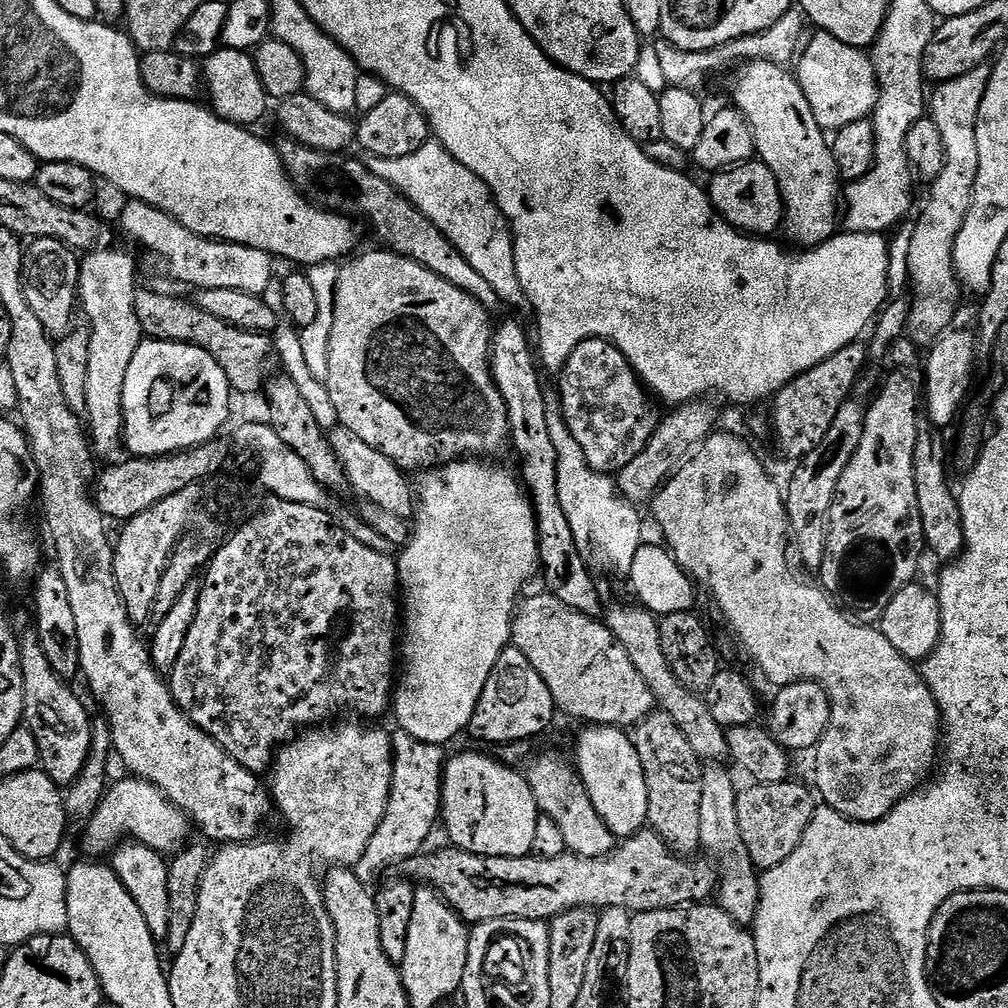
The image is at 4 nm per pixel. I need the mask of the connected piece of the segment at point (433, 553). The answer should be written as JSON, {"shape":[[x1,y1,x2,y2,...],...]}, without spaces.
{"shape":[[461,458,459,460,453,460,450,464,442,464,435,468,429,468,419,477,420,480,420,490,418,486,418,507,414,512,414,531,411,533,411,540,407,545,405,545,398,556,398,588,402,593,402,668,404,664,404,673,399,673,398,683,394,688,394,713,396,712,396,720,400,725,398,725,399,731,410,734,414,738,418,738,422,742,430,742,431,744,439,744,441,746,448,746,448,743,459,734,460,731,467,729,472,723,472,715,474,710,478,706,480,701,480,695,482,690,486,686,486,678,490,678,490,670,494,670,494,666,498,662,500,653,504,651,505,648,509,647,512,638,512,622,516,615,516,609,518,607,518,601,521,599,520,591,524,588,524,583,531,578,532,575,537,575,538,569,540,568,540,539,536,537,536,513,532,511,532,501,525,489,522,487,522,480,519,475,516,476,508,468,503,468,502,465,492,462,485,462,480,458]]}

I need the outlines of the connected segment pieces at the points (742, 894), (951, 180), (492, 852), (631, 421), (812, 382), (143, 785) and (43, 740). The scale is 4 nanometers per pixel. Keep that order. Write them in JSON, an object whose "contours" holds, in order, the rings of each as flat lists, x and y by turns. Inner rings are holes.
{"contours":[[[712,762,705,767,702,778,702,802,700,804,700,821,702,838,701,849,712,848,713,857,720,856,719,867,722,879,718,884,718,907,734,922,748,926,755,921,756,911,760,905,760,876,753,867,751,858,744,848,742,834,738,826,738,785,732,776,719,763],[724,867,724,872,723,868]],[[991,67,975,68,970,74,962,74,953,80,946,80,935,85,936,93,932,96,932,112,930,119,942,134,942,142,946,145,946,166,942,166,942,174,932,181,928,196,928,205,920,216,920,221,912,228,912,237,908,240,908,276,912,279,912,296,908,309,908,331,906,335,918,346,928,346,941,334,949,331,952,319,956,316,956,303,962,297,960,282,956,278,954,266,954,242,958,238,958,230,962,230,962,222,970,210,970,202,974,194,974,184,978,182,978,106,982,106,982,98,986,94,988,79,992,77]],[[460,752,445,763,440,785,442,828,448,831,449,841,463,852,479,856,529,855,534,846,534,826,542,813,534,802,527,775,492,756]],[[608,340,582,342,560,369,558,379,560,379,558,395,564,421,566,426,570,426,570,434,574,434,578,446,582,446,582,454,586,454,589,468,597,474,603,474,603,472,619,474,629,460,642,454,649,438,660,425,662,416,661,413,656,413,657,405,648,389,641,384,640,377,632,369,630,362,626,362,622,350,615,348]],[[857,342,854,344,848,344,845,346,842,350,838,350,838,354,834,354,830,358,826,358,821,364,818,366,814,366,811,368,808,372,802,373,798,378,794,378,792,381,788,383,788,385,785,388,780,389,779,392,776,393,774,399,771,401,772,404,772,424,770,420,770,428,773,428,774,431,776,431,776,444,778,447,781,448,782,451,785,452,786,455,789,456,790,459,792,459,792,462,799,462,804,459,804,456,806,454,810,454,810,450,814,450,819,446,819,444,822,442,822,438,826,438,826,430,830,430,830,425,834,422,834,418,838,414,838,410,849,400,849,398,853,395,852,387,856,384,856,379,860,376,860,371,864,368,864,363,867,362,867,360,870,360,870,352,867,347,863,348,863,343]],[[139,778,127,779,120,780,117,784,115,781,109,787,98,810,94,810,92,817,83,825,85,857,107,857,117,845,129,838,158,853,172,854,189,839,190,821,180,809,173,806,153,784]],[[28,630,18,640,20,646,20,669,24,679,23,723,34,734,40,755,39,767,45,774,61,786,73,784,86,766,86,758,92,745,93,717,88,716,82,701,76,697,69,681,54,674,54,666,46,659,46,654,38,642,35,631]]]}

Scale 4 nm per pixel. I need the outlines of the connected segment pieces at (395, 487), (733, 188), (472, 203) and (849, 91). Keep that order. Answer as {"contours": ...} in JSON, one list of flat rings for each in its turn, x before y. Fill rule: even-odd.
{"contours":[[[339,426,333,427,327,433,327,438,338,462,344,468,348,479,348,488,356,491,361,496,361,501,382,507,387,513,403,518,413,515,414,490,413,487,411,490,408,486,409,477,404,469,399,468,394,462,390,462,378,450,374,450,374,446,362,442,362,438,358,438,358,434,353,434,350,430]],[[749,162,738,164,711,177,712,185,706,191,717,212,732,225,745,234,759,234,768,238,772,231,779,229,784,222,784,199,780,193,774,174,764,164]],[[430,138,406,161,408,167,408,188,406,195,412,205,426,219,438,226,440,233,454,246,458,246,458,254,494,286,505,305,525,307,524,287,518,278,516,255,512,240,512,226,496,204,492,192,462,162,458,162,444,149,444,145,435,138]],[[817,31,815,35,803,45,798,56,800,65,794,68,794,75,802,86,802,94,806,94,806,102,810,102,810,110,814,110,814,118,818,118,818,126,839,130,850,126,850,122,869,119,880,97,871,55,854,46,846,46,846,42,838,42,838,38,825,32],[828,108,840,108,840,116,831,116]]]}

